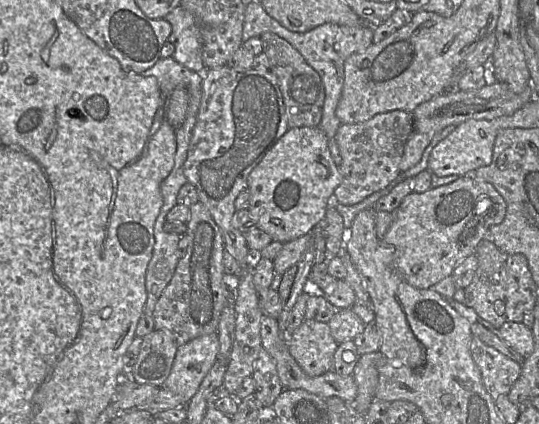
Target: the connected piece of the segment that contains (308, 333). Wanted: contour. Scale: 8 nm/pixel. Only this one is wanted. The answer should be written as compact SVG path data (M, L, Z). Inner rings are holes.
M305 319L288 342L289 353L310 377L333 370L337 343L327 323Z

